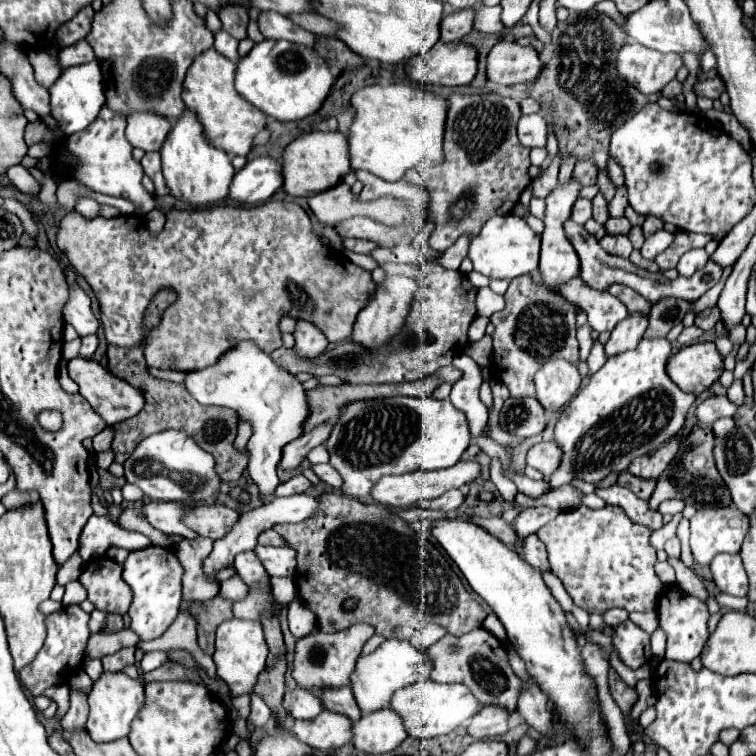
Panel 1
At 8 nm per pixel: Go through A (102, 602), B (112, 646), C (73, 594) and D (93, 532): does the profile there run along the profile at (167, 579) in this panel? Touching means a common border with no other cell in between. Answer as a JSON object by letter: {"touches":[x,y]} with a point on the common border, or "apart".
{"A":{"touches":[128,587]},"B":{"touches":[134,633]},"C":"apart","D":{"touches":[141,549]}}

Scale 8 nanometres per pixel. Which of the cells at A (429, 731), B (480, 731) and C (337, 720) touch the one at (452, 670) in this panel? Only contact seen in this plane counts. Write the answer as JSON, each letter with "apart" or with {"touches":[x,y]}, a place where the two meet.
{"A":{"touches":[460,683]},"B":{"touches":[498,706]},"C":"apart"}

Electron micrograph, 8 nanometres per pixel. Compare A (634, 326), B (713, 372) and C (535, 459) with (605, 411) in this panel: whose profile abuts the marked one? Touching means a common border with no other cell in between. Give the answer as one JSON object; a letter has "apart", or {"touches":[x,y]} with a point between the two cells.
{"A":{"touches":[626,350]},"B":{"touches":[675,382]},"C":{"touches":[562,456]}}

